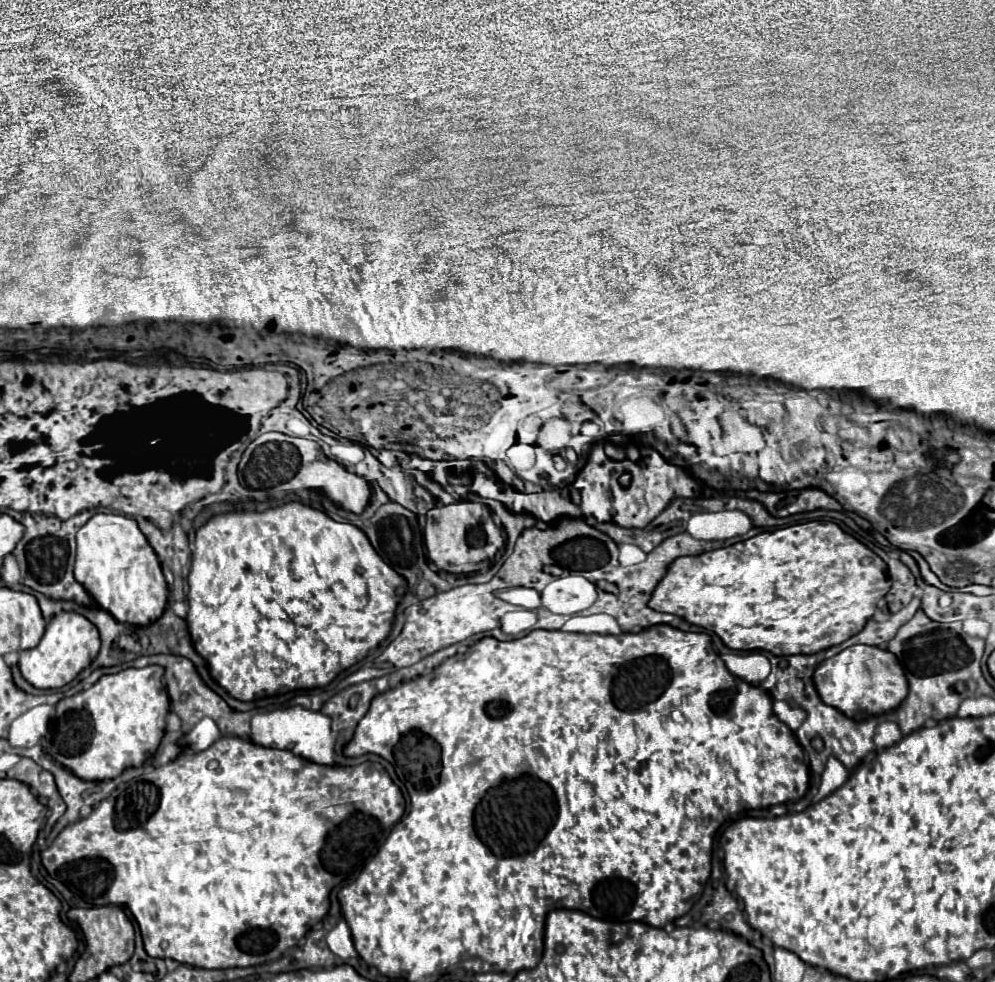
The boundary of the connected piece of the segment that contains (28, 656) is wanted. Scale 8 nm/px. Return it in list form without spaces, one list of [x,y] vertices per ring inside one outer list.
[[[61,611],[49,621],[39,645],[19,653],[19,669],[33,687],[59,689],[73,681],[87,665],[91,665],[91,661],[99,653],[99,647],[101,647],[99,631],[89,619],[75,611]]]

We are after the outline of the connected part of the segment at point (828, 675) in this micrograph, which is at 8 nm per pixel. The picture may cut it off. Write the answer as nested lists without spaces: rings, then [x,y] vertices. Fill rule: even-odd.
[[[853,645],[831,659],[825,659],[815,669],[813,681],[823,703],[839,709],[851,719],[889,713],[907,697],[907,679],[895,655],[887,649],[869,645]]]

